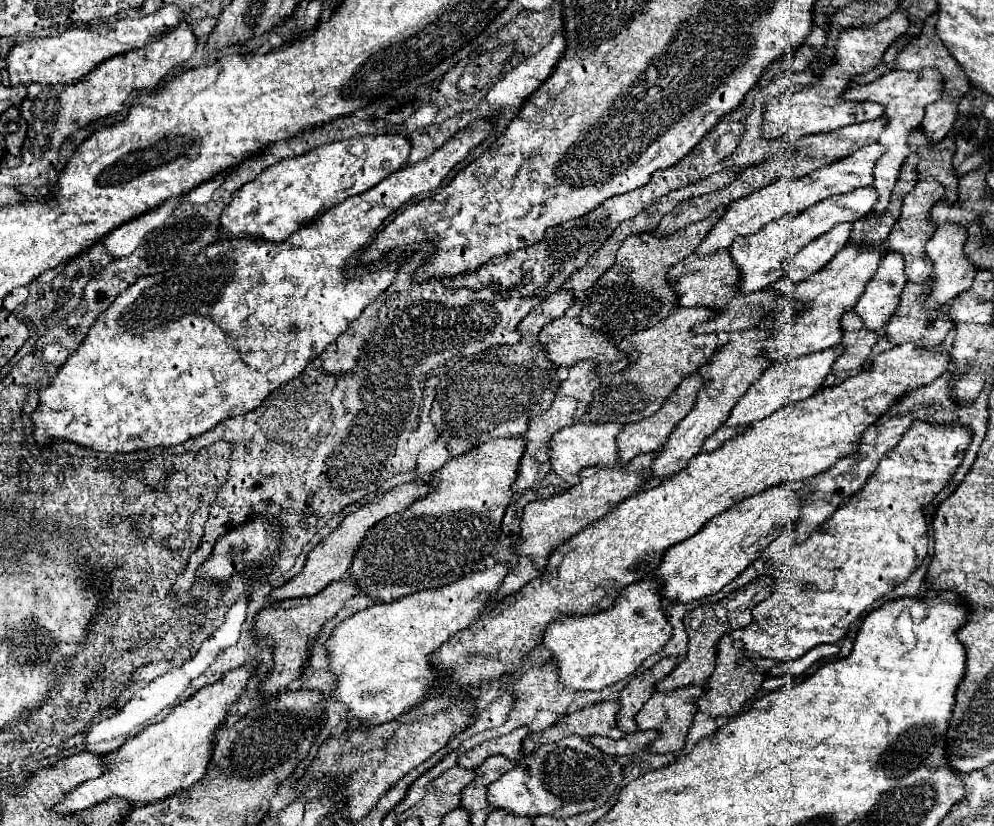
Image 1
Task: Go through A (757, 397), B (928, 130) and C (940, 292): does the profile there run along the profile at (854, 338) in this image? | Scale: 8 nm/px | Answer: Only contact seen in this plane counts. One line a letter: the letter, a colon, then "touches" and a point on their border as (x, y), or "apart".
A: touches (837, 357)
B: apart
C: apart

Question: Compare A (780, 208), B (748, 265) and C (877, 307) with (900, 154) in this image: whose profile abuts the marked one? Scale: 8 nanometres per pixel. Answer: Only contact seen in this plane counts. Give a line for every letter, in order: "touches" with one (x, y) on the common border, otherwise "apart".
A: touches (876, 160)
B: touches (876, 198)
C: apart

